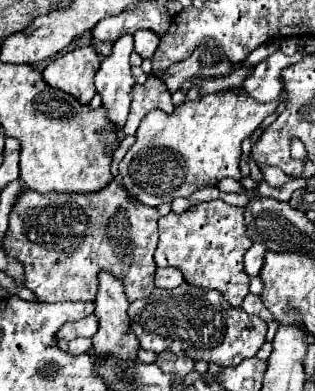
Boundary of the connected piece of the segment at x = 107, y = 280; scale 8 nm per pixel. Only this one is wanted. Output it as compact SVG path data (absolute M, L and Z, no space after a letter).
M99 272L99 294L95 296L95 316L99 320L99 330L93 336L93 348L99 354L111 354L117 356L119 360L135 360L139 352L139 342L135 340L133 334L127 334L127 294L123 290L123 282L109 272Z

